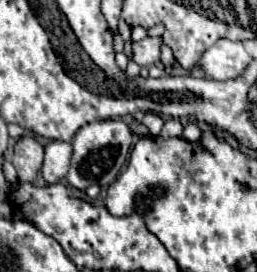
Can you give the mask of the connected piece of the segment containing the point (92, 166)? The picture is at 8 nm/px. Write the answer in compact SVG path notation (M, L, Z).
M105 119L105 121L93 121L81 127L73 137L73 155L71 155L71 167L67 173L69 185L75 189L87 189L89 185L97 183L99 187L109 187L121 167L125 165L125 159L131 151L133 133L127 123L121 119Z

